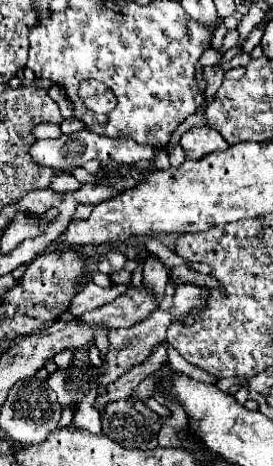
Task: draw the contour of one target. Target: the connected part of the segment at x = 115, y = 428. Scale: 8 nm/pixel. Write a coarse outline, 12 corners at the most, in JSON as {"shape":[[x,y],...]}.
{"shape":[[142,400],[110,402],[102,434],[138,450],[156,448],[160,416]]}

